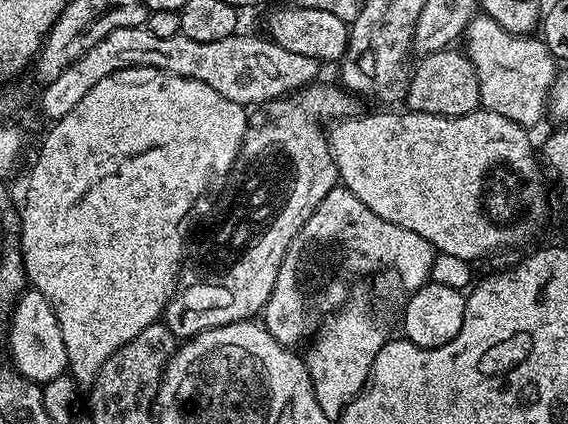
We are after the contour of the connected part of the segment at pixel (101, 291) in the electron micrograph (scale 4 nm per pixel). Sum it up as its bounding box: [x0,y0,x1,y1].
[19,67,249,388]

